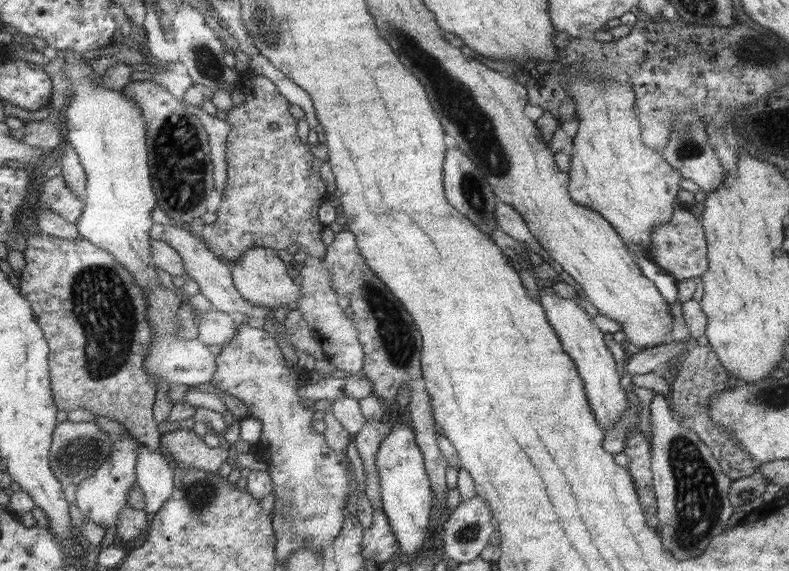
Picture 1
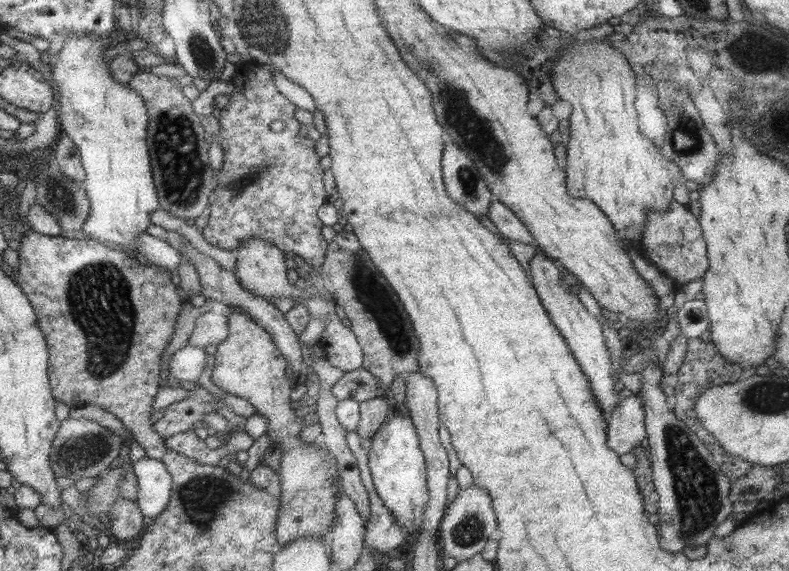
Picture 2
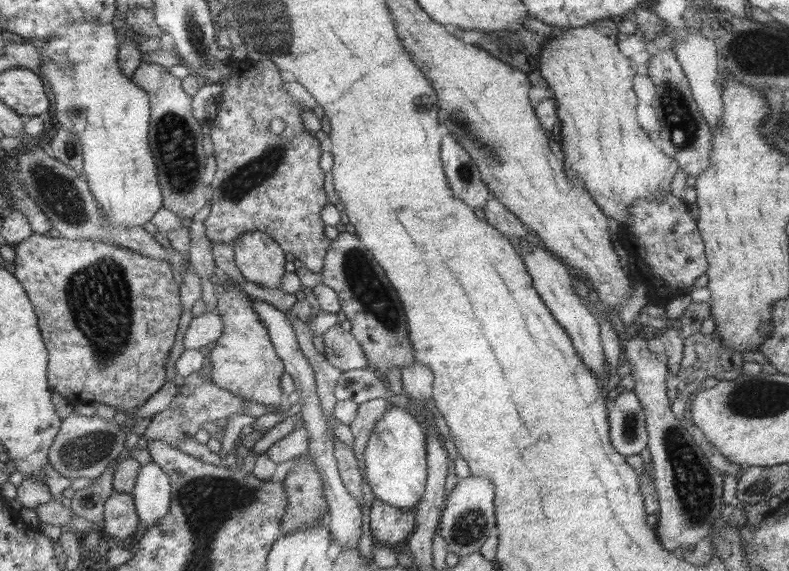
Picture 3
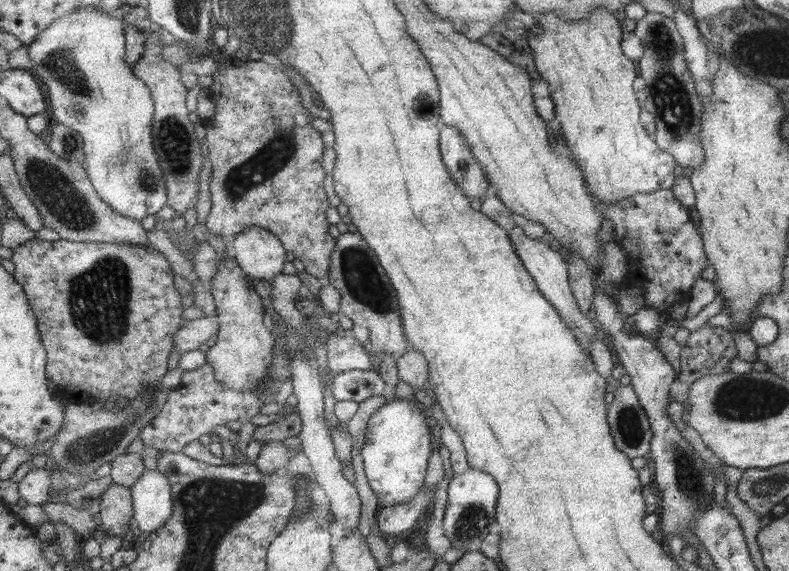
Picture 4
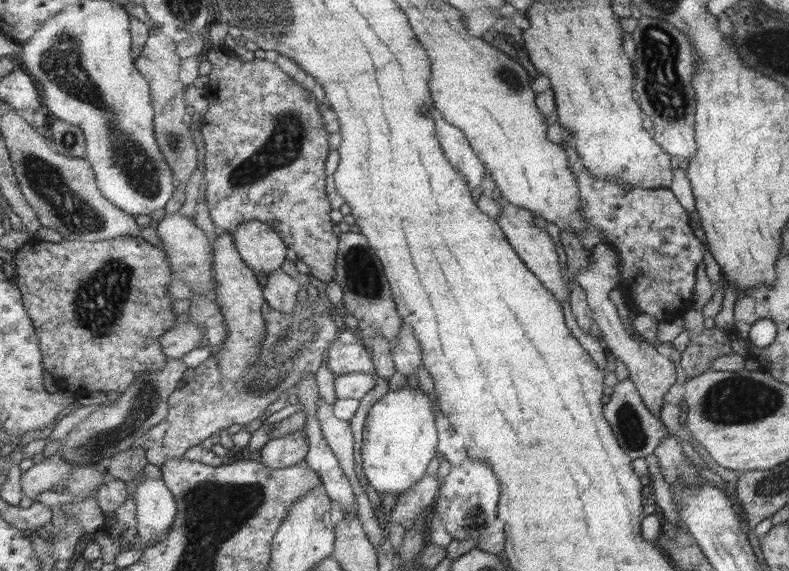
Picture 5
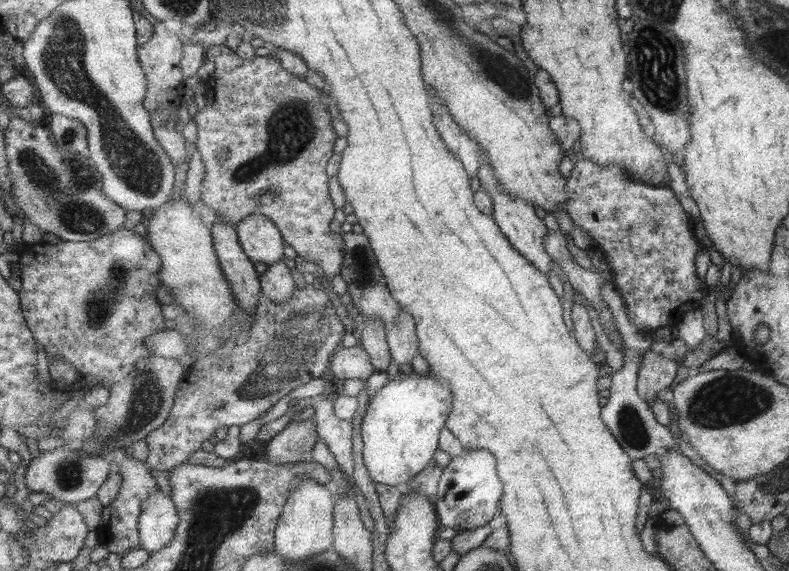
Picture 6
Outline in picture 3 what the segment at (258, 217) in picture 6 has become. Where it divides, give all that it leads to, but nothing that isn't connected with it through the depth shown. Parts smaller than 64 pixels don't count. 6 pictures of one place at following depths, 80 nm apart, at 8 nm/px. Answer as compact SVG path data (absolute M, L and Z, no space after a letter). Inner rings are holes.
M258 230L245 233L235 245L236 263L241 269L243 280L258 284L261 288L280 288L285 274L283 251L269 235Z

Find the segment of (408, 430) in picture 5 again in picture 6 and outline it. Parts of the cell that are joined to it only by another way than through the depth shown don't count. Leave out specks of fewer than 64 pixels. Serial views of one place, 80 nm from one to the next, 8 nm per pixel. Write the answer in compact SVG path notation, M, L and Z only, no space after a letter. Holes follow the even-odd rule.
M398 374L378 390L360 422L362 460L372 482L402 487L428 465L438 449L439 429L448 418L452 393L435 375Z

